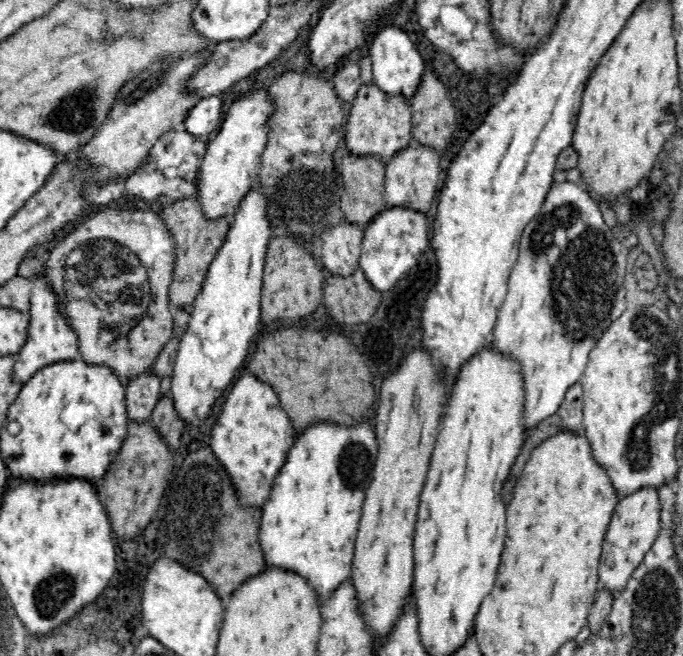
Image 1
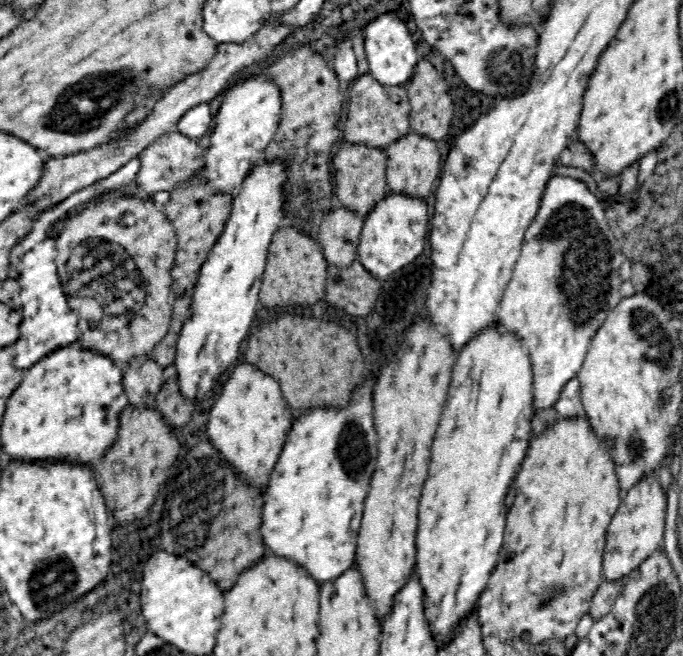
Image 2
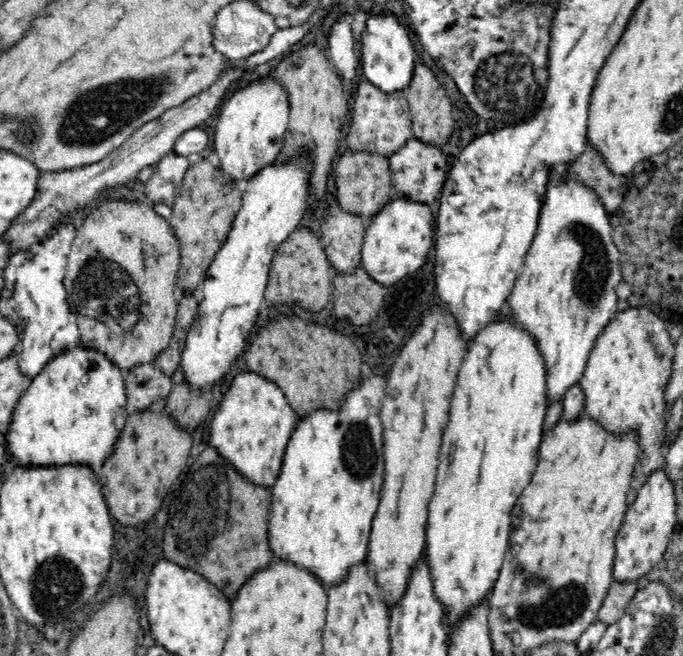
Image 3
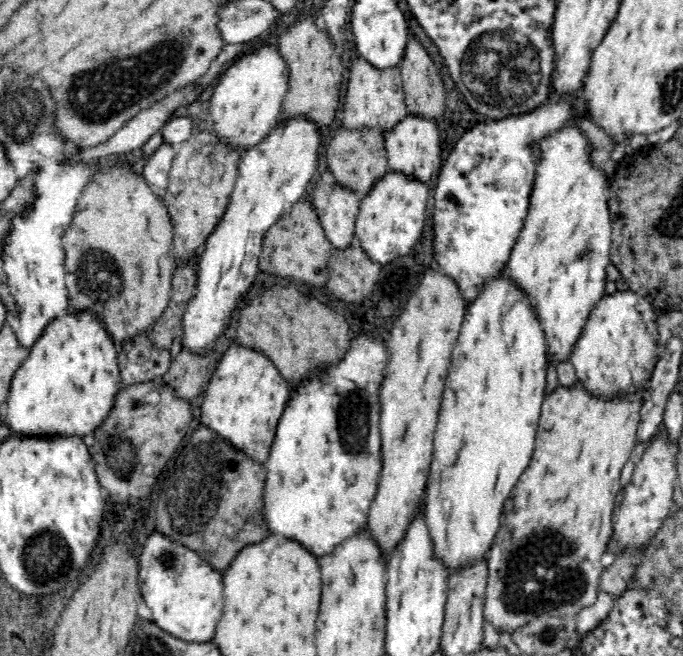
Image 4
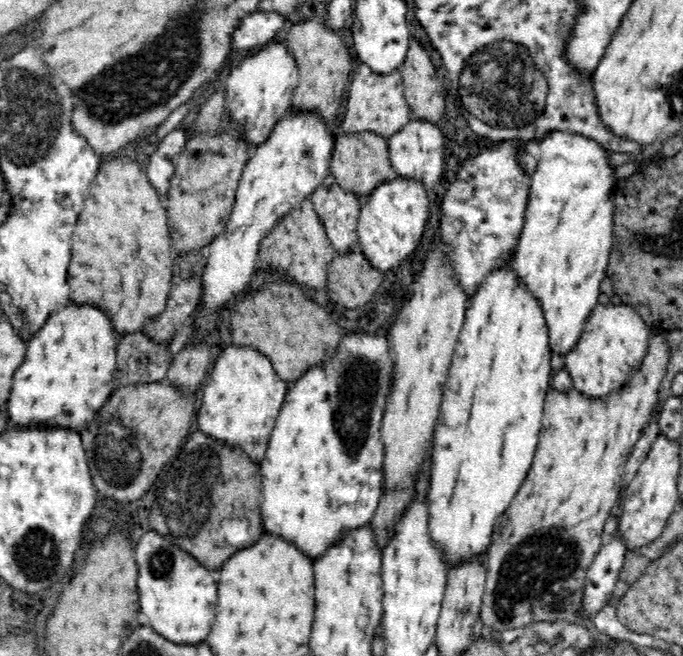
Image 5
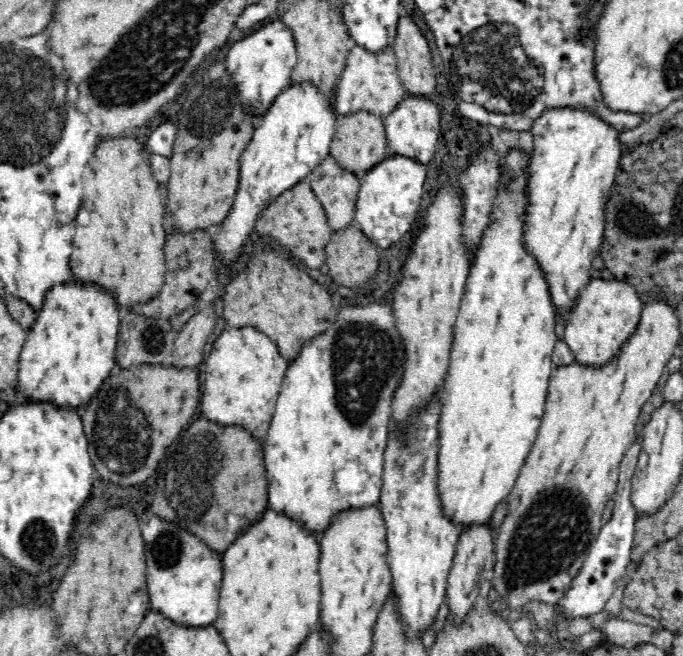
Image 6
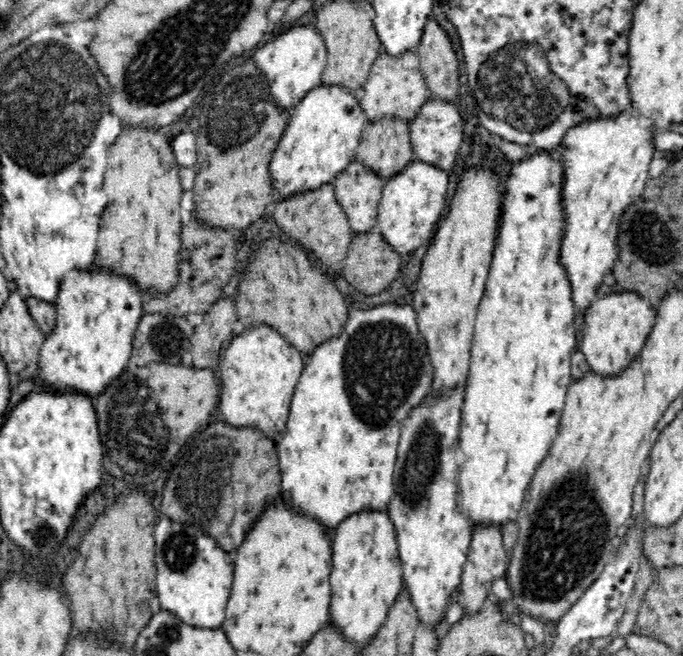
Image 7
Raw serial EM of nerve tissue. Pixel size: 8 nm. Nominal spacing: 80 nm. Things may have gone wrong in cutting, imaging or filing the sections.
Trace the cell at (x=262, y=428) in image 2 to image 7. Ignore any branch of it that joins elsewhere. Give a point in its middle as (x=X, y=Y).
(x=260, y=370)

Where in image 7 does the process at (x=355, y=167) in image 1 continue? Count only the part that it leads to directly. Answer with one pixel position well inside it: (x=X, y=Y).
(x=387, y=147)

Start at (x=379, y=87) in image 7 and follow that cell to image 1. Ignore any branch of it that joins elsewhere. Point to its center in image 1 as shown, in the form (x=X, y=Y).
(x=379, y=124)

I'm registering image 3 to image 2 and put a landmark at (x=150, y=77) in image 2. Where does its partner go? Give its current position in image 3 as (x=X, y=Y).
(x=154, y=94)

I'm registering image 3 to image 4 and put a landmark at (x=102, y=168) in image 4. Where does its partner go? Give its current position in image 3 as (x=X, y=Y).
(x=106, y=185)

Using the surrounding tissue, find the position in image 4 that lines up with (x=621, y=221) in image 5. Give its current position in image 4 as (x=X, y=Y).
(x=619, y=203)

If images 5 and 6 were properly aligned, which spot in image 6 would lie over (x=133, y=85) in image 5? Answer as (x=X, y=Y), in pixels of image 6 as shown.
(x=128, y=77)

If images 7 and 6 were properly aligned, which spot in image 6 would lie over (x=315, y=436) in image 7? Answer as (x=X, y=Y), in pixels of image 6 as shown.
(x=300, y=425)

